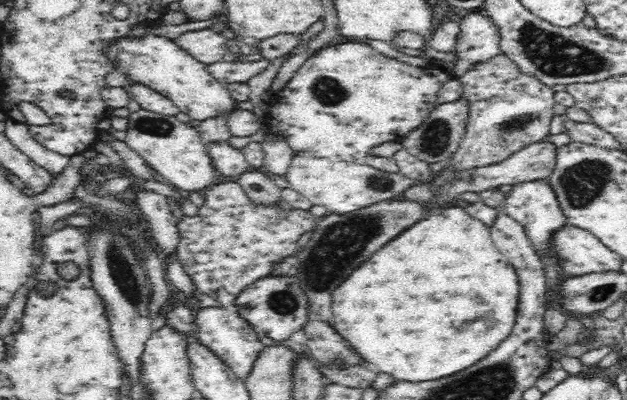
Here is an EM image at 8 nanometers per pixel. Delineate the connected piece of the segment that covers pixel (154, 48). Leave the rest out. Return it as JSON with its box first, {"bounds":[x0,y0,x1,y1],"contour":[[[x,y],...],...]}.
{"bounds":[111,34,238,125],"contour":[[[151,34],[139,40],[128,38],[118,43],[111,53],[117,57],[119,70],[129,77],[130,82],[151,87],[170,99],[179,113],[188,115],[194,125],[207,119],[228,119],[238,111],[227,85],[209,73],[209,65],[197,61],[170,39]]]}

